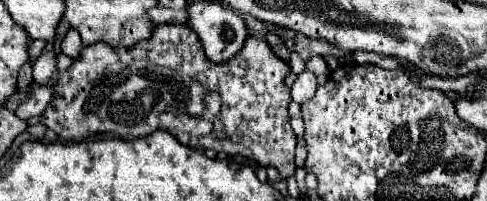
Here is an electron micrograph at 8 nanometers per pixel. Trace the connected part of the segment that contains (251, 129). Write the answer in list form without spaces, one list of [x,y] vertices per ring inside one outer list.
[[[158,25],[152,33],[150,39],[140,41],[138,45],[132,45],[128,49],[114,49],[108,47],[106,43],[92,43],[88,47],[82,47],[80,57],[74,59],[74,63],[70,65],[70,69],[66,71],[58,71],[58,79],[54,81],[54,99],[52,103],[46,107],[46,111],[42,113],[42,121],[48,129],[52,129],[60,139],[64,141],[80,141],[92,133],[116,133],[120,137],[146,137],[148,133],[154,133],[156,129],[164,129],[168,133],[172,133],[182,145],[186,147],[202,147],[202,149],[214,149],[216,153],[226,153],[226,155],[242,155],[246,159],[256,161],[262,167],[276,167],[282,179],[288,179],[290,175],[294,175],[294,147],[296,147],[296,135],[290,127],[290,117],[288,117],[288,103],[292,101],[292,97],[288,95],[288,87],[284,85],[284,77],[290,73],[288,63],[284,63],[282,59],[278,59],[268,43],[264,39],[256,39],[256,37],[248,37],[244,49],[240,53],[236,53],[232,59],[228,59],[226,63],[212,63],[208,57],[202,57],[200,51],[202,43],[196,35],[196,31],[192,27],[186,25]]]

